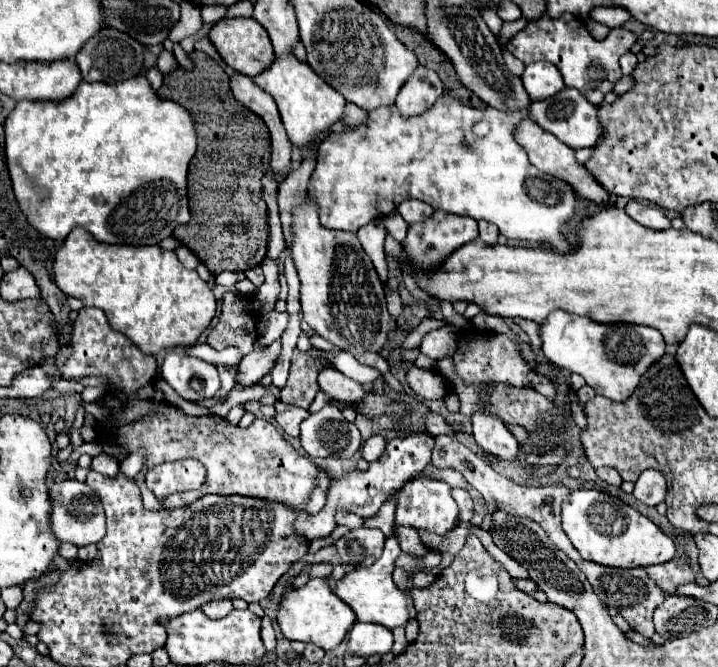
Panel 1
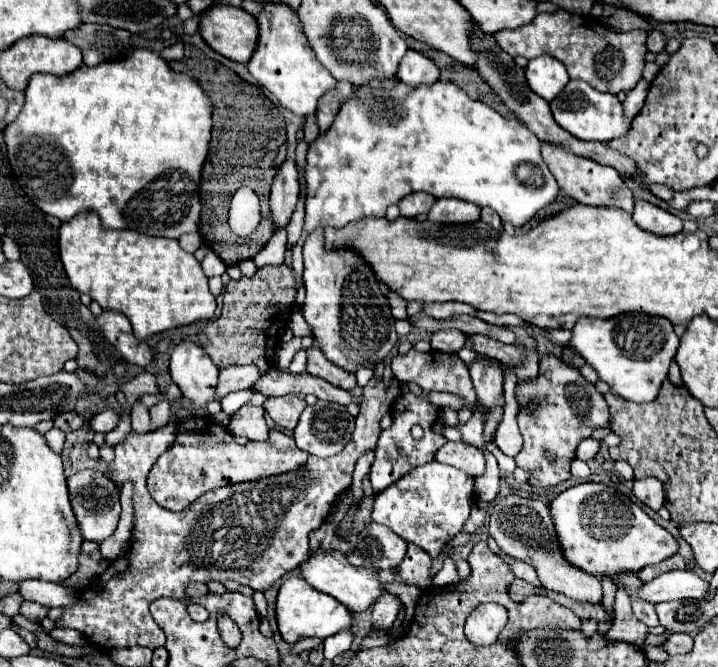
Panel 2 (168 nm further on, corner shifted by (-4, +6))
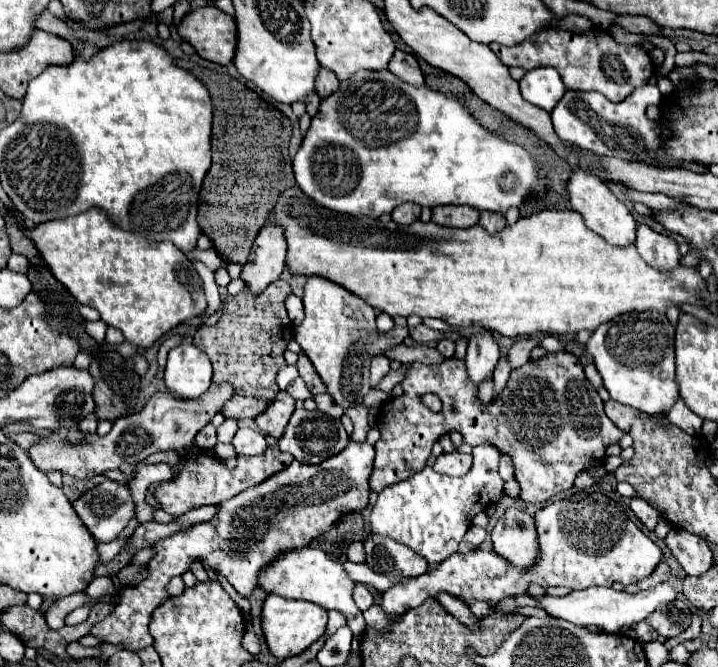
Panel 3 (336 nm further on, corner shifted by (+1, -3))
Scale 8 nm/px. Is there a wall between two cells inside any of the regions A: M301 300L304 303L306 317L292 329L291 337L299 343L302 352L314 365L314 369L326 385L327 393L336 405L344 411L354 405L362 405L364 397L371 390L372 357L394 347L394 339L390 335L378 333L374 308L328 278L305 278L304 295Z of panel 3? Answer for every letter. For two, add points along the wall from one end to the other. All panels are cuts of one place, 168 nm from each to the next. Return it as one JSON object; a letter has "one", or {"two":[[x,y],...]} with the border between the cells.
{"A":"one"}

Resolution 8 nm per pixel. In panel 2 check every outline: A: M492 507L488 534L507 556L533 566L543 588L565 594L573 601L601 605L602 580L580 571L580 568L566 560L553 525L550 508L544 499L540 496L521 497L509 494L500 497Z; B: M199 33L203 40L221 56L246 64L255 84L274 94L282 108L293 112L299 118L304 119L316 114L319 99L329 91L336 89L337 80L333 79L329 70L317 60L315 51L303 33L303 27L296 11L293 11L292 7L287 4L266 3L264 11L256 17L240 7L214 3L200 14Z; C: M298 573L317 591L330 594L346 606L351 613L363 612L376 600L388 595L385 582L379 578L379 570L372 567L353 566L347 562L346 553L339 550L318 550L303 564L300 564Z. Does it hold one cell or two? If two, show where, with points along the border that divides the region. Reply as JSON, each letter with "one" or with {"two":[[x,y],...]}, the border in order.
{"A":"one","B":{"two":[[256,17],[258,40],[247,64]]},"C":"one"}

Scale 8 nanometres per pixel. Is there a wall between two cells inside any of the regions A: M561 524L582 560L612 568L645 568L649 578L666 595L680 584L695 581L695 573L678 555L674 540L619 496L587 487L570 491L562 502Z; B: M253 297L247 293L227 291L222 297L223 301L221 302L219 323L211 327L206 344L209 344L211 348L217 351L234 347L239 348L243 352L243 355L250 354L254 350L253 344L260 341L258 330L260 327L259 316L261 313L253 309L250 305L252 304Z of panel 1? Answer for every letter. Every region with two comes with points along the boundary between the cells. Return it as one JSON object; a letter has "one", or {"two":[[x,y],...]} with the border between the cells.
{"A":{"two":[[678,555],[662,563],[655,563],[645,568]]},"B":"one"}

